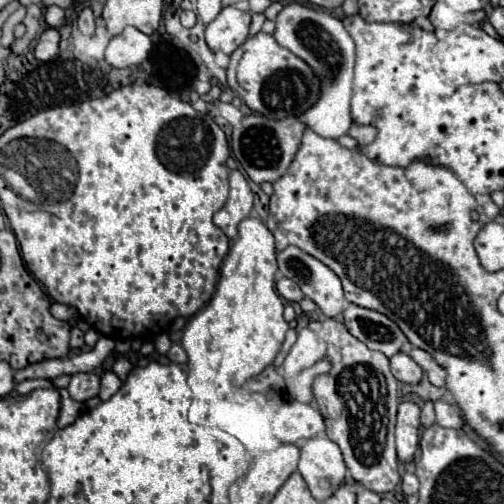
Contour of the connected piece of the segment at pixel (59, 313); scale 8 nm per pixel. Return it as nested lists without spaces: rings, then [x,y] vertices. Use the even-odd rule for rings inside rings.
[[[52,303],[52,305],[50,305],[50,313],[52,313],[56,319],[76,317],[76,311],[74,311],[72,307],[66,307],[66,305],[60,305],[60,303]]]

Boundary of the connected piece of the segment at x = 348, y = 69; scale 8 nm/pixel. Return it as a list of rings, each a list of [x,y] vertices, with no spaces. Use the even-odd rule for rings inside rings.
[[[300,3],[286,5],[276,17],[274,39],[290,49],[296,57],[306,61],[314,75],[320,79],[320,97],[318,101],[306,109],[298,119],[326,139],[338,139],[346,135],[352,125],[350,117],[350,99],[352,99],[352,79],[354,79],[354,41],[346,33],[340,19],[324,9],[310,9]]]

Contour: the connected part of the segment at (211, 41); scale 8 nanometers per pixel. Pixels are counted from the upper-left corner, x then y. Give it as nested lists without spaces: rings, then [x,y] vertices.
[[[224,7],[220,15],[206,25],[206,43],[212,51],[224,51],[230,55],[248,39],[252,15],[236,7]]]

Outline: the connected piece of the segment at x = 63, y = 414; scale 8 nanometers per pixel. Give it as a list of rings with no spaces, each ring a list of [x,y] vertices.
[[[60,389],[60,393],[62,393],[62,409],[60,409],[60,419],[58,419],[58,429],[68,427],[70,423],[74,423],[74,419],[82,411],[82,405],[76,403],[74,399],[70,399],[70,395],[68,395],[66,389]]]

